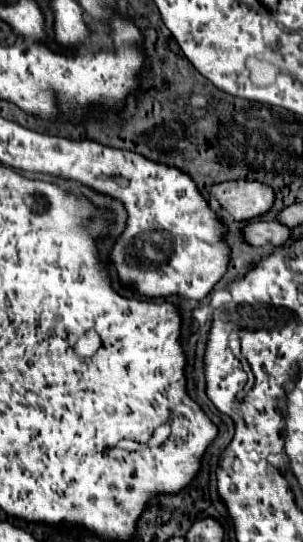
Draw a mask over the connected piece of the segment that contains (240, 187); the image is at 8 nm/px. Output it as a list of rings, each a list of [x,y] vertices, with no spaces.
[[[221,182],[211,186],[211,196],[217,200],[221,210],[229,212],[237,222],[249,222],[261,214],[265,214],[273,206],[273,190],[269,186],[261,186],[259,182]]]

